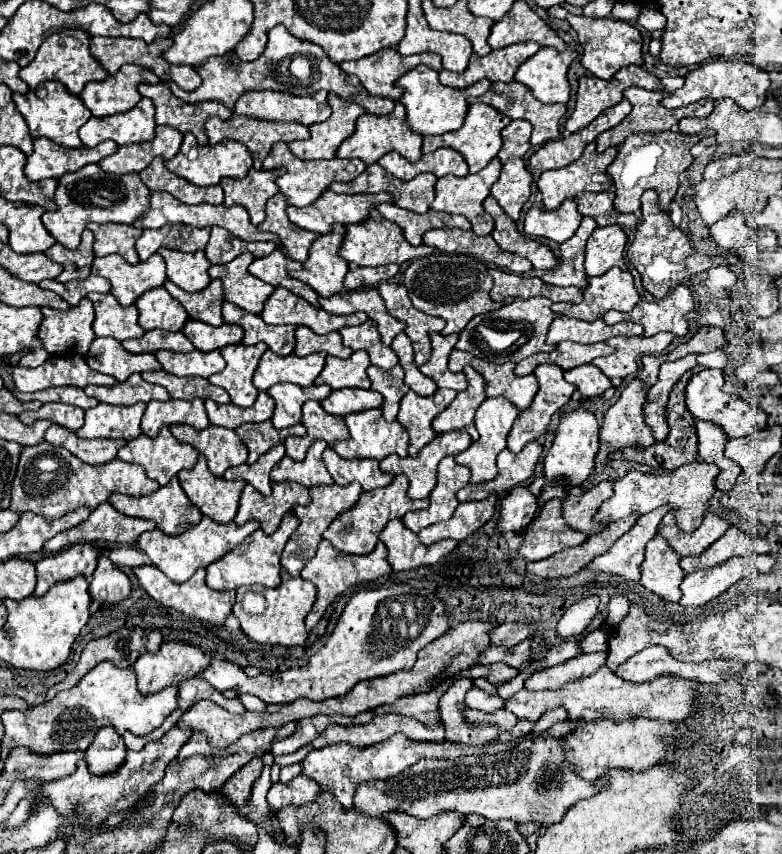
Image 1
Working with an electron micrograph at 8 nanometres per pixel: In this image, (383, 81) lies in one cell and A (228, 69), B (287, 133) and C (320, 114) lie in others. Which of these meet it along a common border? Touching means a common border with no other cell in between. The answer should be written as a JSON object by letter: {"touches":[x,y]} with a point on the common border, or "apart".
{"A":{"touches":[363,85]},"B":"apart","C":"apart"}

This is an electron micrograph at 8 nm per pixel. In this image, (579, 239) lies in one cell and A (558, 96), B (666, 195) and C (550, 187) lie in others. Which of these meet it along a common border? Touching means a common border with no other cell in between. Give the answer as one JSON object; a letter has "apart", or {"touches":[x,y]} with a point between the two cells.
{"A":"apart","B":"apart","C":"apart"}

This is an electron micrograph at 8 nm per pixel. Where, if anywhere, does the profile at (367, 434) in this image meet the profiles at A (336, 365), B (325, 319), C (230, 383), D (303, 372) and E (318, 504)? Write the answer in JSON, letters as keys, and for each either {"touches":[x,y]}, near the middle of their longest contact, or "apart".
{"A":"apart","B":"apart","C":"apart","D":"apart","E":"apart"}

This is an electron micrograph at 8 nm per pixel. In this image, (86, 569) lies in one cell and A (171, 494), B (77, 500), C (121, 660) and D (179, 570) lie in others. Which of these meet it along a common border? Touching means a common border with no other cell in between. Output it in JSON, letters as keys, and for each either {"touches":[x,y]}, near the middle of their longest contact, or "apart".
{"A":"apart","B":"apart","C":"apart","D":"apart"}

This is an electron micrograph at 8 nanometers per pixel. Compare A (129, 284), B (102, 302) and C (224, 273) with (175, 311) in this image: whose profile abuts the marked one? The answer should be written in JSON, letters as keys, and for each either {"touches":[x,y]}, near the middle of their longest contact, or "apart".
{"A":{"touches":[147,291]},"B":{"touches":[138,317]},"C":"apart"}

